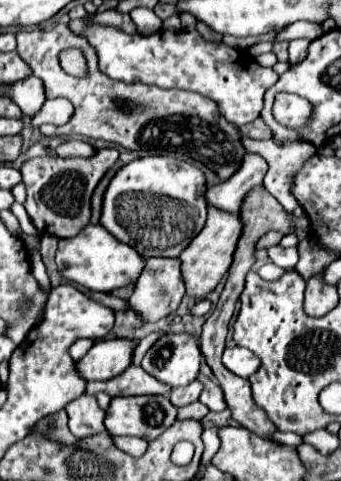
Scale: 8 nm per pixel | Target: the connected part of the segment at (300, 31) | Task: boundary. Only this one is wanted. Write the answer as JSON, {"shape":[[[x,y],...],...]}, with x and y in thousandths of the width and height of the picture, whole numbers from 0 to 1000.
{"shape":[[[865,46],[853,54],[842,54],[836,62],[824,62],[806,79],[806,87],[824,83],[865,83],[865,79],[900,79],[900,83],[924,83],[941,75],[941,54],[935,50],[912,50],[912,46]]]}

